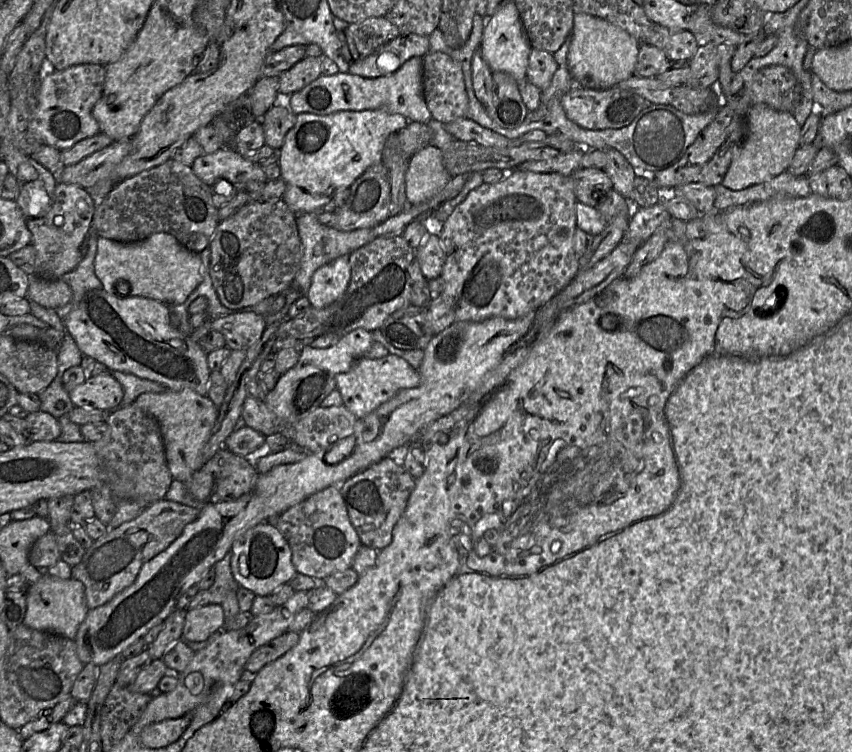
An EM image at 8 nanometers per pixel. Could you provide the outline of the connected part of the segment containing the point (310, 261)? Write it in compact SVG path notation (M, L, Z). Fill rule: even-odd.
M318 212L297 214L296 225L303 245L303 255L300 269L291 287L297 289L303 296L306 296L308 293L312 276L320 267L334 261L340 256L350 255L359 248L372 242L373 239L373 228L363 228L349 232L339 231L333 227L327 227L321 224L318 220Z

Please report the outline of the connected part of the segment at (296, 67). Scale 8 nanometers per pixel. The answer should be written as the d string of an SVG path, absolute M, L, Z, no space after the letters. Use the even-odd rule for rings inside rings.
M304 57L279 76L279 92L292 95L322 75L319 57Z

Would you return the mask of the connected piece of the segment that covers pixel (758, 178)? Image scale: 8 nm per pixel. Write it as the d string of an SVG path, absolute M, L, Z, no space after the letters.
M763 103L753 105L746 115L745 137L721 184L731 190L743 190L785 172L800 147L800 132L801 126L790 112L776 110Z

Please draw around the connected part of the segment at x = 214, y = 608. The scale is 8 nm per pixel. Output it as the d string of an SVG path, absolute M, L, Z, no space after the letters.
M207 604L196 609L187 609L182 639L199 642L224 629L225 617L221 604Z

